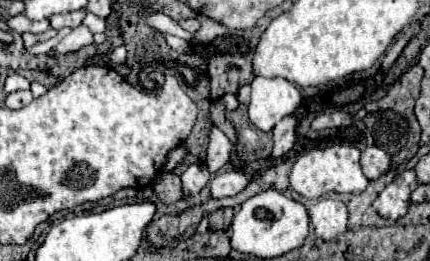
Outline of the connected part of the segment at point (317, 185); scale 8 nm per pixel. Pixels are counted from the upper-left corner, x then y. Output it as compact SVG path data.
M334 145L300 155L290 173L290 187L306 199L318 199L326 193L362 193L368 187L368 179L360 169L360 151L356 147Z

